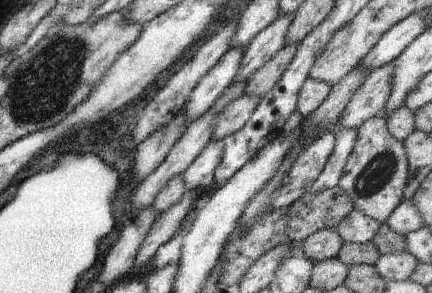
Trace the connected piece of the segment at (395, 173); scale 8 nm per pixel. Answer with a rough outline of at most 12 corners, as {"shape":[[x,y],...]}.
{"shape":[[383,114],[358,128],[339,188],[384,224],[409,165]]}

